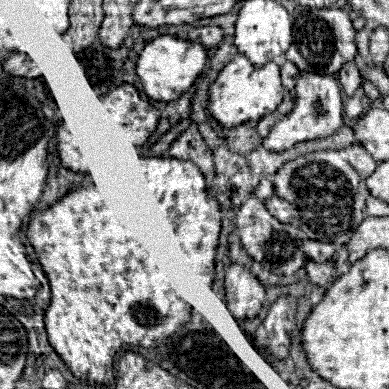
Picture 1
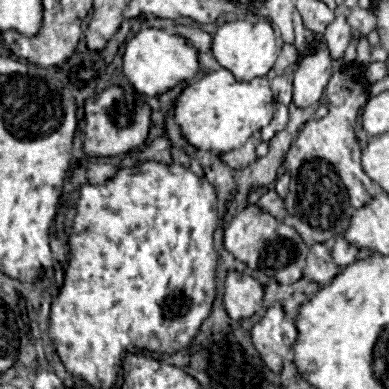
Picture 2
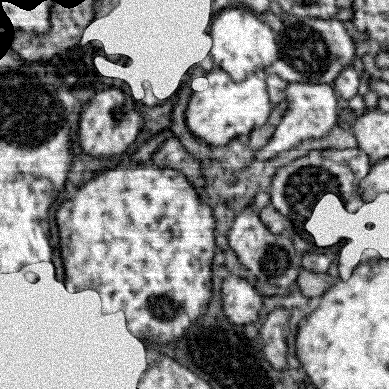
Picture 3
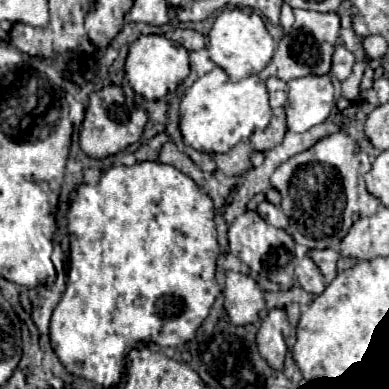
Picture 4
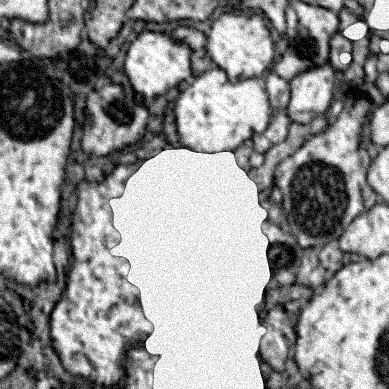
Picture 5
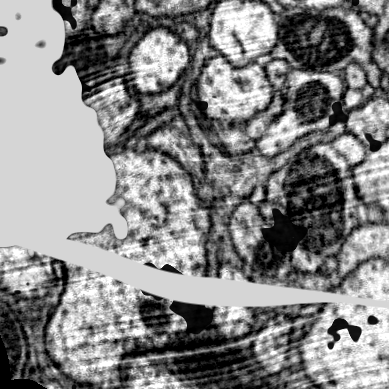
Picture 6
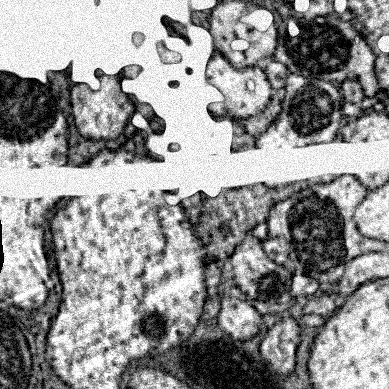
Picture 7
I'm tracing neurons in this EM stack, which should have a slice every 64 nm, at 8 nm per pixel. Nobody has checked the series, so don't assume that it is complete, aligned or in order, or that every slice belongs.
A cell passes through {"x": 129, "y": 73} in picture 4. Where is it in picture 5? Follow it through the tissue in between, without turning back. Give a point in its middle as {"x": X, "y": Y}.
{"x": 155, "y": 64}

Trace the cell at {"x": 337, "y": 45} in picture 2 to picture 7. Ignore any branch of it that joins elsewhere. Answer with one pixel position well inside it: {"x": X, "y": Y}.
{"x": 354, "y": 94}

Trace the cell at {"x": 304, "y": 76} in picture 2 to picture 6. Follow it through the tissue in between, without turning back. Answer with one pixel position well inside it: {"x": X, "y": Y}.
{"x": 314, "y": 98}

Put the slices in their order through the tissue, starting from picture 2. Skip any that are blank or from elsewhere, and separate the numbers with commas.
2, 5, 4, 3, 1, 6, 7

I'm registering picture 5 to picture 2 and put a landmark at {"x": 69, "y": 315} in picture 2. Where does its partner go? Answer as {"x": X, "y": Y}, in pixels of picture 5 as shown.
{"x": 70, "y": 316}

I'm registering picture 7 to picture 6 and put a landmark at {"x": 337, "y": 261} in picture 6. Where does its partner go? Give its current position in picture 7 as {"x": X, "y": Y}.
{"x": 338, "y": 281}

